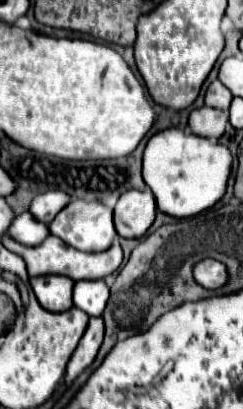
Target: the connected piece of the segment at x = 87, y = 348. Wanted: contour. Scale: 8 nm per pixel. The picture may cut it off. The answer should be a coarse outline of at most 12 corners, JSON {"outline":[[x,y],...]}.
{"outline":[[103,319],[89,325],[69,359],[65,383],[93,363],[103,341]]}

